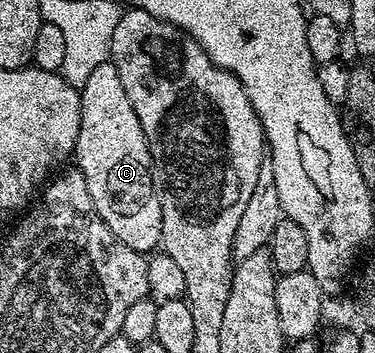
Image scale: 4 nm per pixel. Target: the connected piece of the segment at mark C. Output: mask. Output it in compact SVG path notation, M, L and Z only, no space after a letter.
M108 59L95 68L85 79L83 88L79 90L81 99L81 127L77 135L77 143L73 154L74 164L85 175L85 183L89 183L89 195L93 195L93 207L97 207L97 215L125 243L125 247L133 247L133 251L144 255L160 248L161 235L161 199L155 189L155 180L151 178L151 156L149 143L145 139L145 131L141 127L141 119L137 119L137 111L133 111L133 103L129 103L129 95L125 95L125 87L121 83L121 74Z

